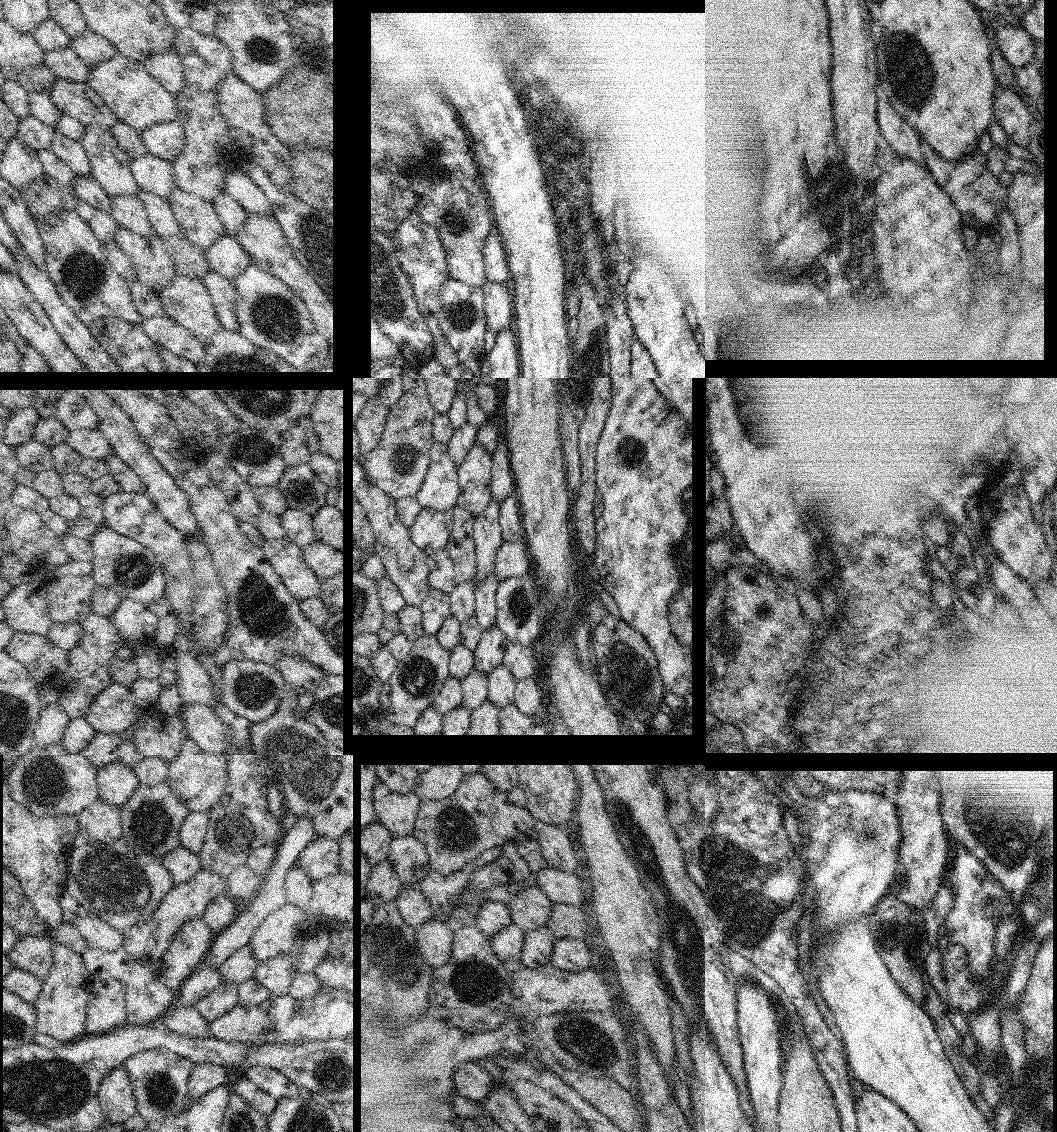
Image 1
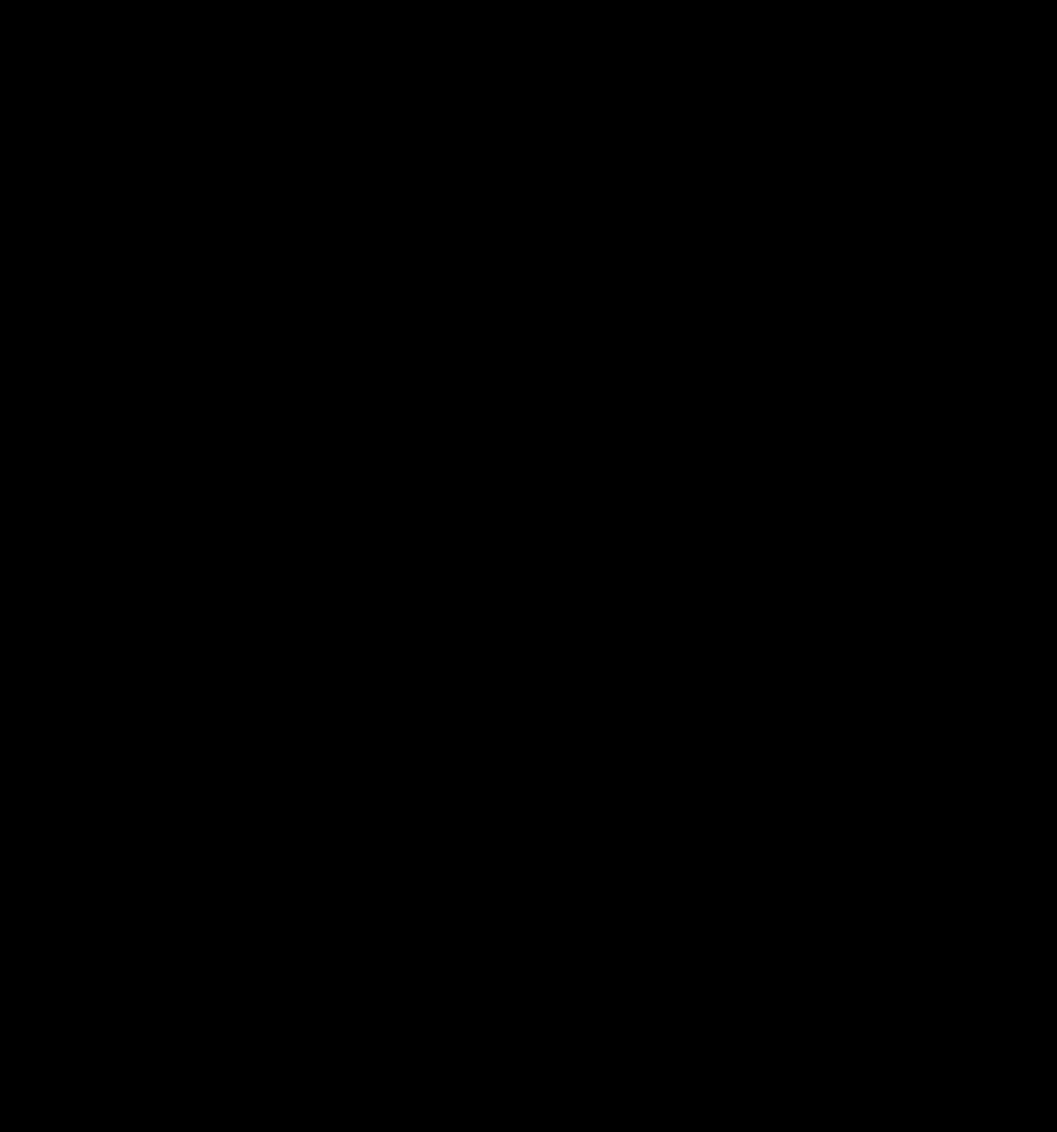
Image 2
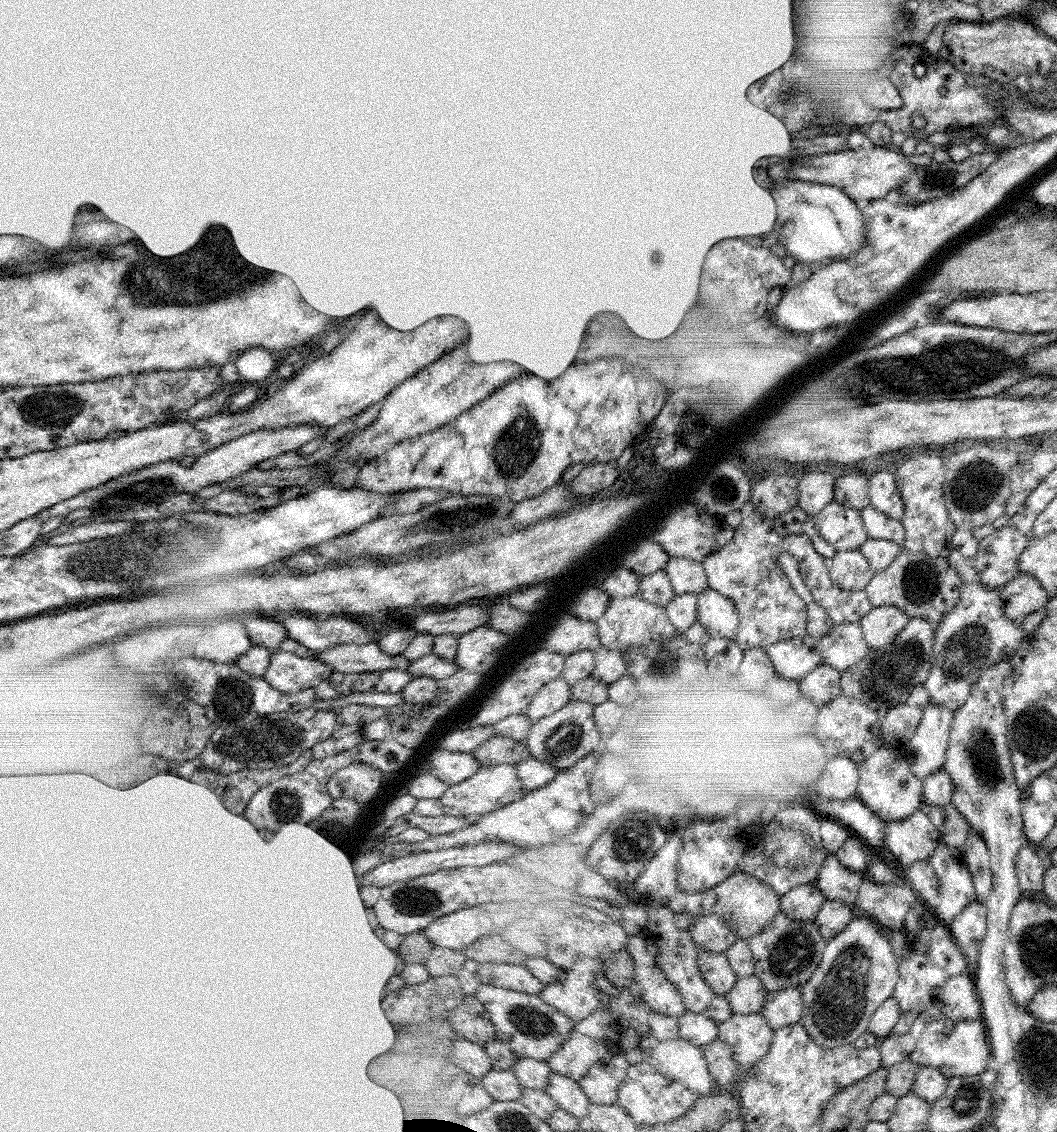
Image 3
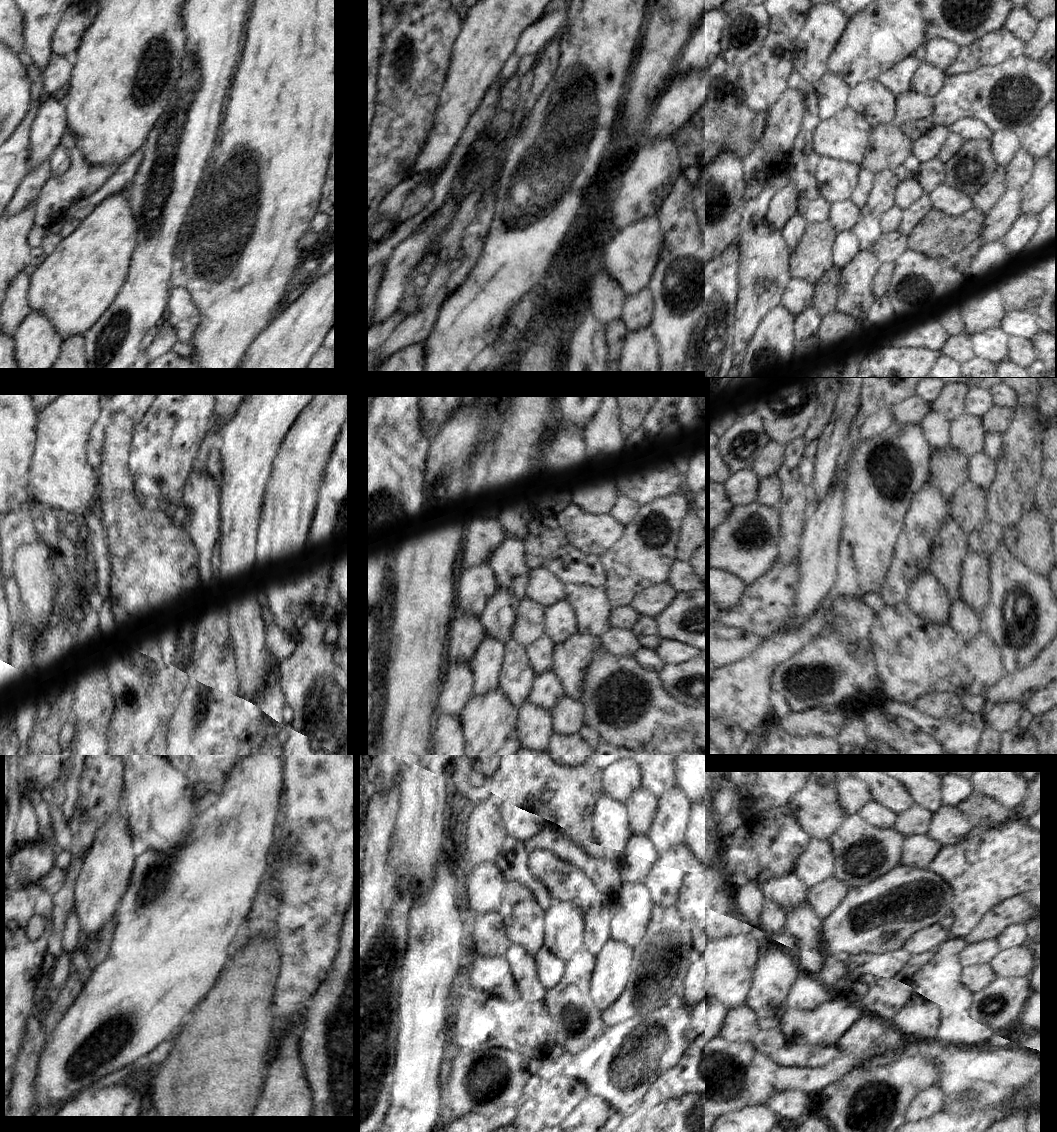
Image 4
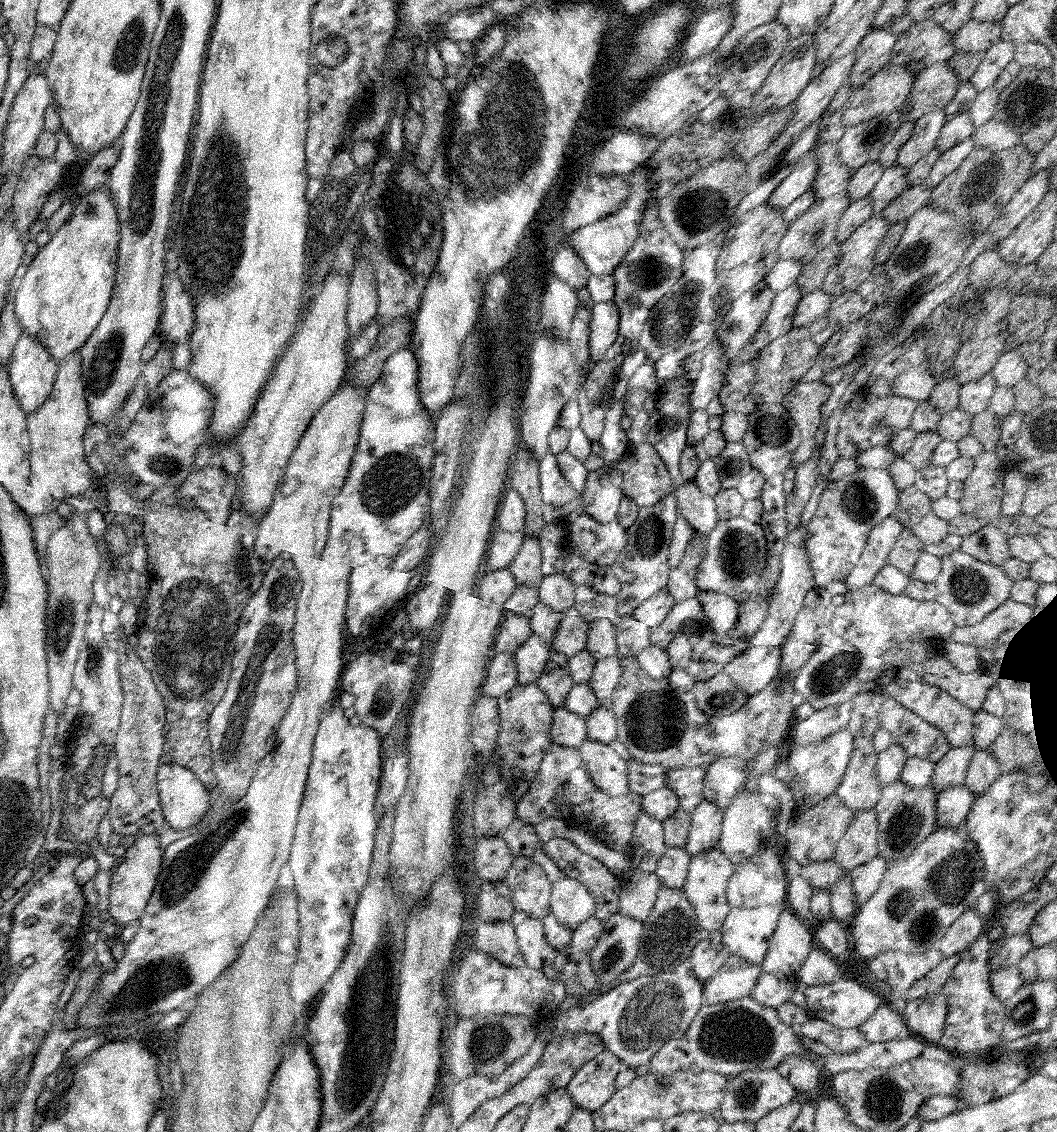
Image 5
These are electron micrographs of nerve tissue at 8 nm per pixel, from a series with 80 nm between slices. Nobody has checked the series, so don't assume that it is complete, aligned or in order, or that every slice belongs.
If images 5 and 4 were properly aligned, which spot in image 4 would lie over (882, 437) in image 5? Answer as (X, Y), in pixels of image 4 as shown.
(908, 389)

